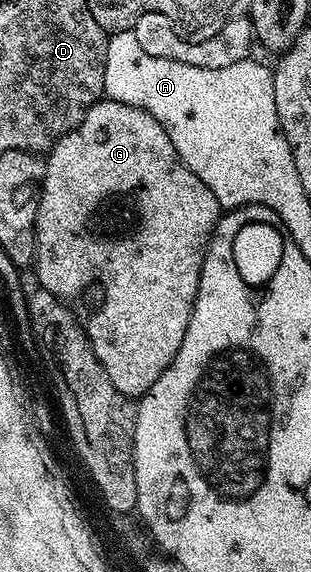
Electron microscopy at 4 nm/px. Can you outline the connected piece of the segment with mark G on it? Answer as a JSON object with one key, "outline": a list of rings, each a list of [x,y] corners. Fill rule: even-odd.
{"outline":[[[100,100],[85,112],[85,120],[73,128],[49,151],[43,167],[43,189],[39,192],[39,207],[37,208],[37,220],[35,221],[35,265],[33,273],[42,289],[48,290],[62,300],[75,298],[82,290],[90,288],[94,282],[99,282],[103,289],[103,303],[99,311],[85,322],[87,340],[91,343],[93,352],[105,368],[105,376],[113,380],[113,388],[121,392],[125,397],[138,400],[157,384],[161,372],[173,364],[177,356],[177,348],[181,348],[181,340],[185,340],[185,328],[189,328],[189,316],[193,316],[193,304],[199,287],[199,277],[203,261],[207,255],[207,245],[211,237],[215,235],[215,225],[219,223],[221,207],[217,196],[205,188],[205,184],[190,168],[179,158],[179,154],[173,148],[169,140],[169,132],[161,128],[161,124],[147,110],[142,110],[129,104]]]}

